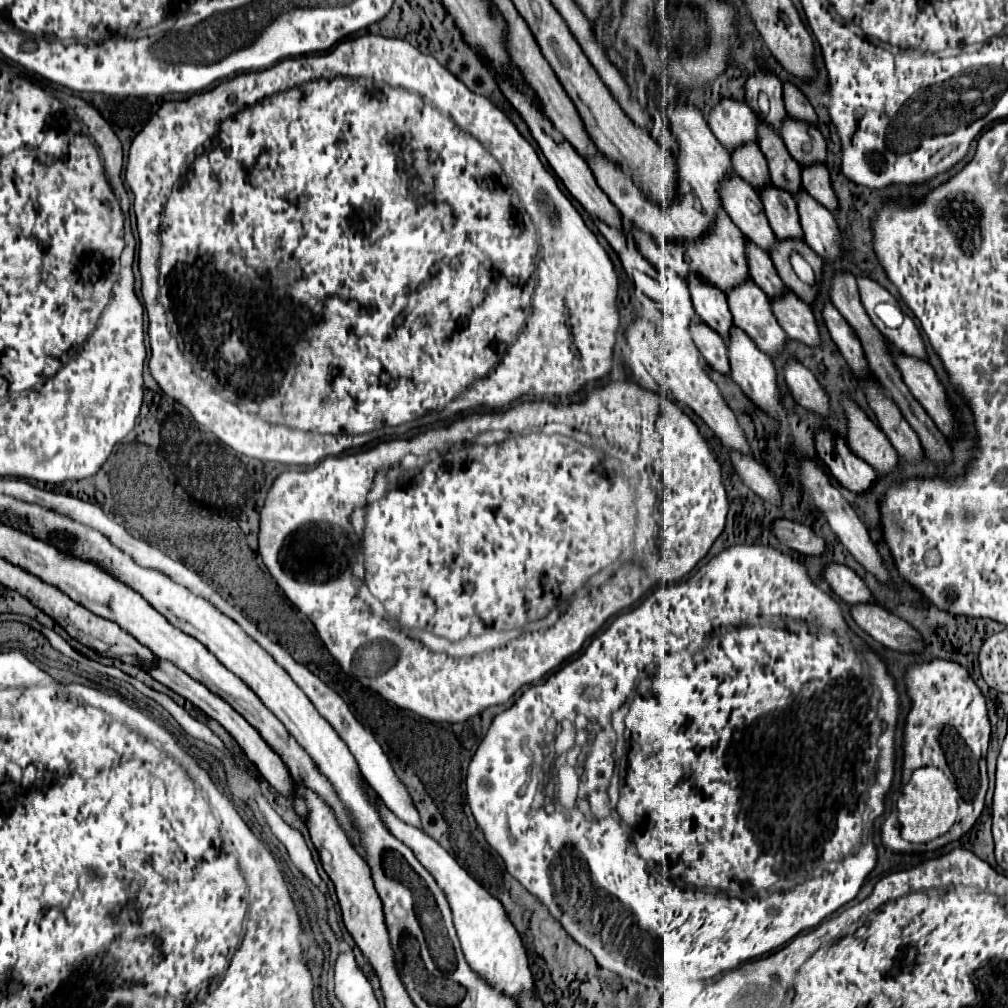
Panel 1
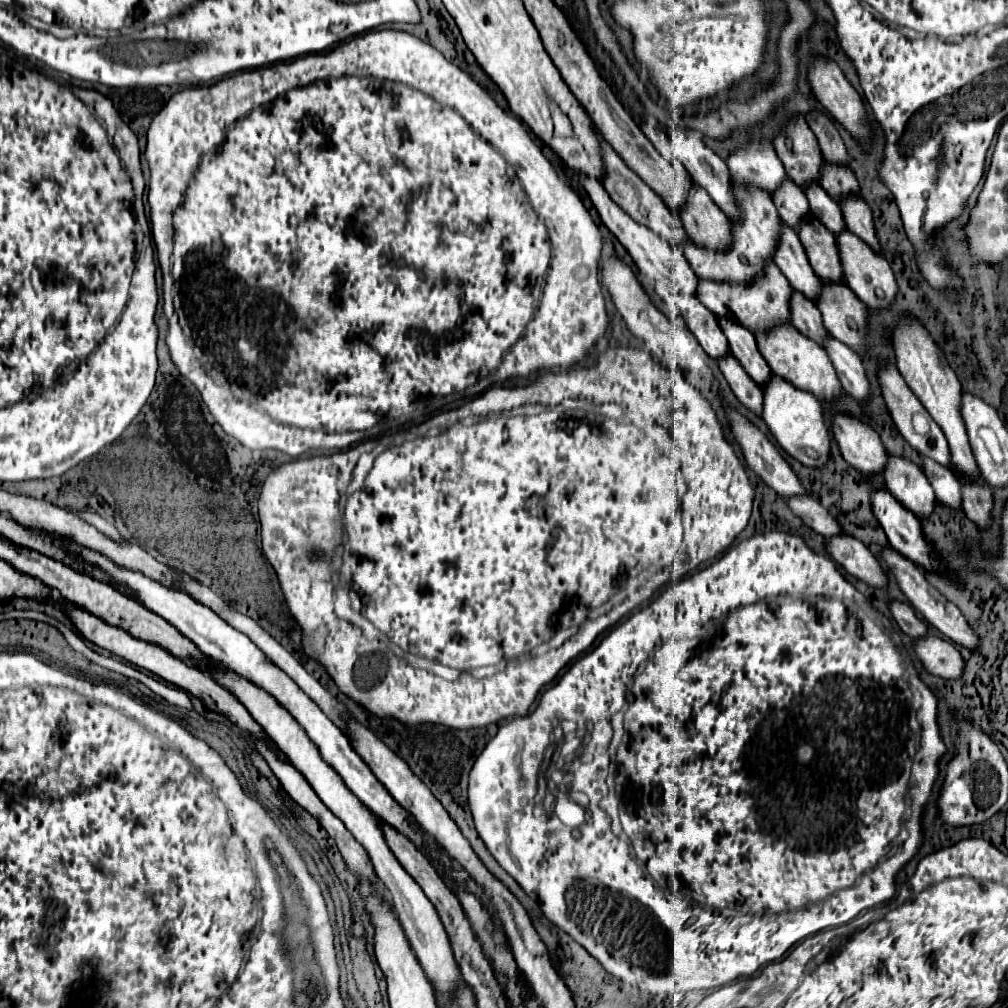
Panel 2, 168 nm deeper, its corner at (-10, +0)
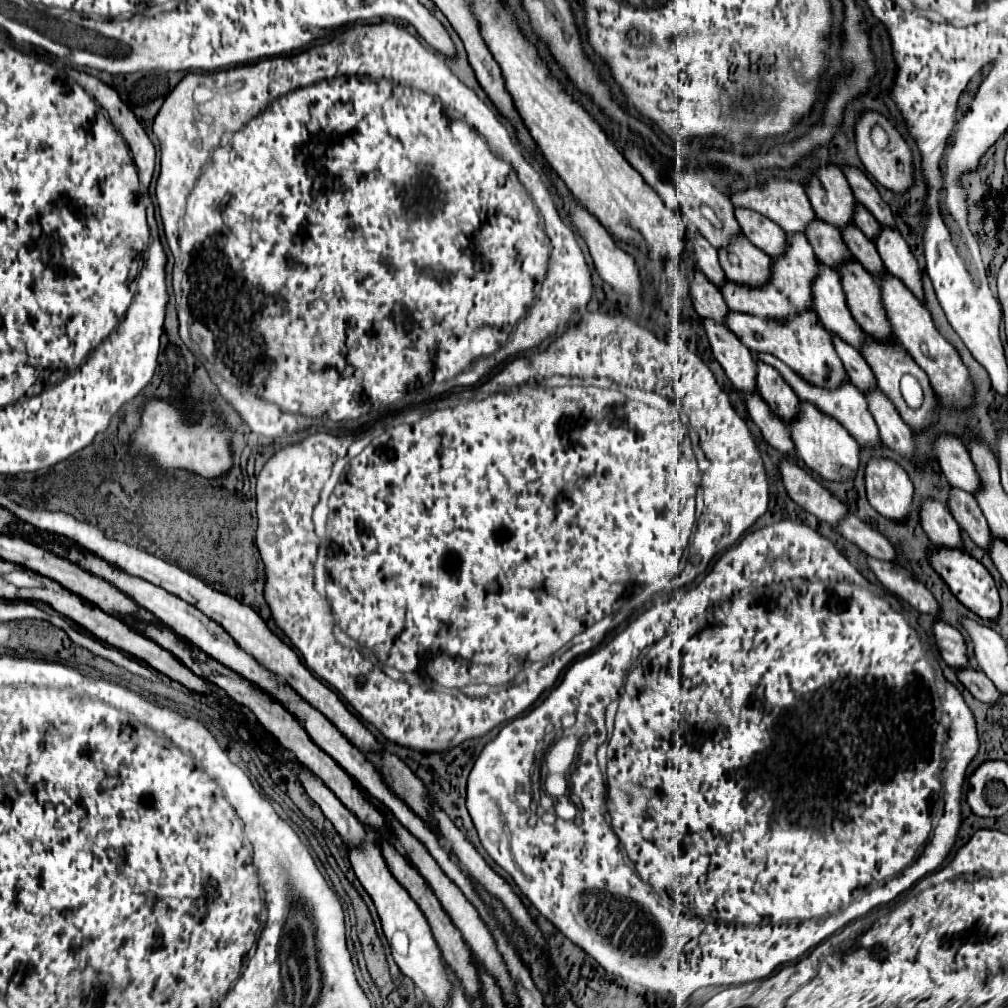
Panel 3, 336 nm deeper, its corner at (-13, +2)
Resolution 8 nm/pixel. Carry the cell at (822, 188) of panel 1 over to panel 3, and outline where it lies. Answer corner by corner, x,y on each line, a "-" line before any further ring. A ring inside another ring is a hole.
881,230
881,236
875,240
875,246
881,254
887,270
897,276
921,302
925,302
925,292
921,286
921,270
911,248
897,230

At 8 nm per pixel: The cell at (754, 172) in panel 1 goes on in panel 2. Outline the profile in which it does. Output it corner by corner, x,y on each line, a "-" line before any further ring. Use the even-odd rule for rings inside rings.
784,178
778,186
778,190
772,192
772,202
774,202
776,210
780,212
780,218
792,228
796,228
796,220
804,220
810,216
808,200
806,200
802,188
796,186
790,178

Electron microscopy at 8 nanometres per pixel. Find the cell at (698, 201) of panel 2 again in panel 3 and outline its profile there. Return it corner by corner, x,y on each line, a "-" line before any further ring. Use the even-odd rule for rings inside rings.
745,236
733,238
731,244
719,250
719,262
727,278
739,286
763,286
771,278
773,260
753,246

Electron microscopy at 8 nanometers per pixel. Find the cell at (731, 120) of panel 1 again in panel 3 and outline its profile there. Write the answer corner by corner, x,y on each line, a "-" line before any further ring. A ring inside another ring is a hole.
769,180
761,188
749,188
745,192
737,192
731,196
731,202
733,202
733,206
751,208
751,210
771,218
787,234
805,234
807,226
815,220
815,212
811,210
811,202
809,202
803,186
797,182
789,182
789,180

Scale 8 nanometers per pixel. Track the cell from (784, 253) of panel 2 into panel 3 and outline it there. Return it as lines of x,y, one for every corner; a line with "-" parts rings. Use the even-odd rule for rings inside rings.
821,264
819,278
815,278
813,286
813,298
823,328
833,336
839,336
843,342
851,344
855,350
859,350
859,346
863,346
863,340
867,338
863,328
851,316
841,278
839,274
835,274
835,270
827,270
827,266

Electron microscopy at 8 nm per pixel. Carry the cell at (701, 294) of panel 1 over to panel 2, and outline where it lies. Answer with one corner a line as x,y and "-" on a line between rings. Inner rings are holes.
720,316
718,322
720,322
722,332
724,332
726,338
728,338
732,356
738,358
738,362
742,364
742,368
748,372
748,376
750,376
754,382
764,384
764,380
768,380
770,368
768,368
768,364
762,360
762,354
758,352
754,334
752,334
748,328
740,326
740,322
736,322
736,320
730,318
730,316

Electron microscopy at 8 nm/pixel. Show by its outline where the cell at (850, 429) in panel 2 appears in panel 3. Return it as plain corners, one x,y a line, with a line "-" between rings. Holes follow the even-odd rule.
873,458
865,472
869,504
885,518
905,524
913,512
913,482
893,460

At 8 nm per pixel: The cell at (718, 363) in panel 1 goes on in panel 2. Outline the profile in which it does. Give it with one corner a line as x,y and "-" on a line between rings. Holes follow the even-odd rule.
724,356
718,360
720,372
724,374
724,378
728,380
732,392
736,394
736,398
750,410
754,410
760,416
760,404
762,404
762,396
760,396
760,388
758,384
744,372
744,368
740,366
740,362
734,356

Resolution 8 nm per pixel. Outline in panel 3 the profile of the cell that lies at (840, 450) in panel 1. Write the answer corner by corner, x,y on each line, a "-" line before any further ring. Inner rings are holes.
935,546
931,550
929,560
931,560
931,566
947,582
947,586
951,588
951,592
959,598
959,602
963,602
971,612
975,612
979,618
991,620
991,622
995,622
1001,616
999,590
995,586
993,576
987,572
987,568
981,562
977,562
975,558
971,558
967,552
961,552
961,550
945,550
945,548
939,548
939,546

